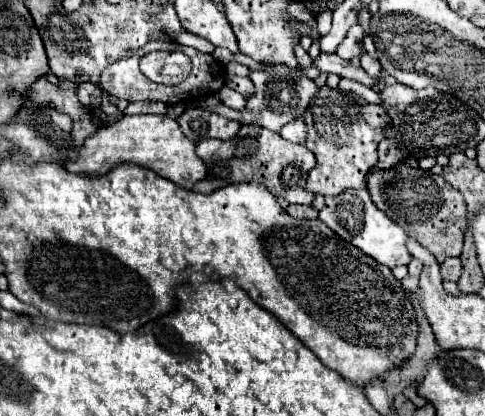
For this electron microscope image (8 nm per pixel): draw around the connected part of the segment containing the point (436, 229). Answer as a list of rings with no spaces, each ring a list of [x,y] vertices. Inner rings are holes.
[[[398,164],[386,172],[374,168],[366,182],[372,202],[388,218],[400,224],[410,238],[418,240],[418,244],[432,252],[438,262],[444,262],[448,256],[460,256],[466,228],[466,204],[462,194],[452,188],[444,176],[436,176],[430,170],[412,168],[408,164]]]

